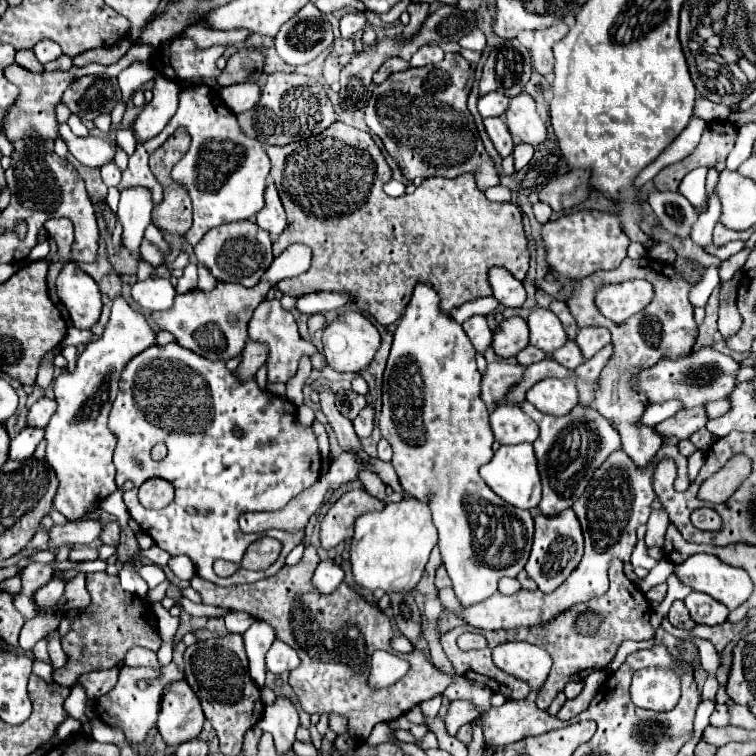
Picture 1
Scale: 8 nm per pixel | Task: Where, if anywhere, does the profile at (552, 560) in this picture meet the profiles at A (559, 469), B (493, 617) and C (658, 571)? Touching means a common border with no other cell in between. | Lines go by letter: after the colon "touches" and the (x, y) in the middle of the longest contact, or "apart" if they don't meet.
A: touches (556, 513)
B: touches (581, 558)
C: apart

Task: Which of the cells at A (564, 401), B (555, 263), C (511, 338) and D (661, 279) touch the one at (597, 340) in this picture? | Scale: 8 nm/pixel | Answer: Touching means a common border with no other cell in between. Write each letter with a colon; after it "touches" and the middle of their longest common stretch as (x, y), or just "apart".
A: apart
B: apart
C: apart
D: touches (602, 326)

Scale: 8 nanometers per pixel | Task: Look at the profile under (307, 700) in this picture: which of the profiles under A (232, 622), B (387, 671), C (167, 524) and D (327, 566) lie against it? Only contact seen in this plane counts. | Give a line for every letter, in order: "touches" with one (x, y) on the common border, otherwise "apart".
A: touches (242, 612)
B: touches (391, 684)
C: touches (236, 584)
D: touches (316, 589)

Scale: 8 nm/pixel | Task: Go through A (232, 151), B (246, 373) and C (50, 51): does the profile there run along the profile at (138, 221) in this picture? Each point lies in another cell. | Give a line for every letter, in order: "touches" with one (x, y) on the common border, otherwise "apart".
A: touches (144, 187)
B: apart
C: apart

